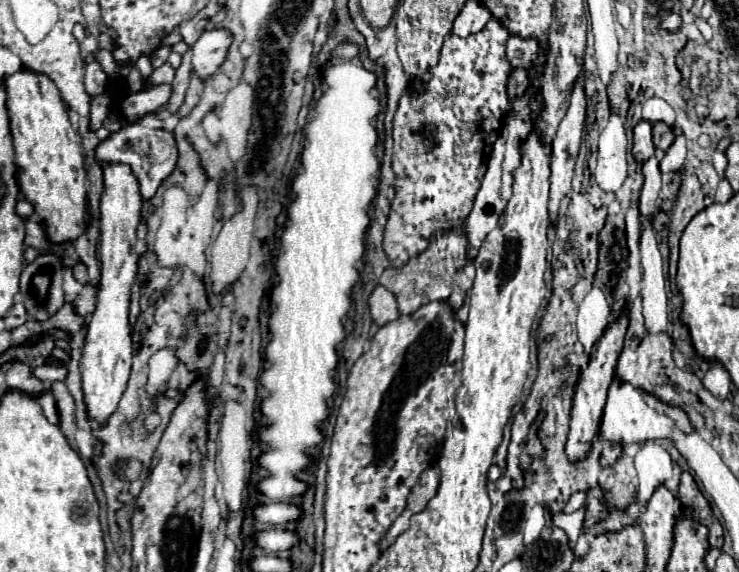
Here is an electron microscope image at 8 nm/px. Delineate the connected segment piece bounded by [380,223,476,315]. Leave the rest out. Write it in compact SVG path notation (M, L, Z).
M462 223L448 231L436 231L428 249L412 257L406 265L388 267L380 277L380 285L396 295L400 315L412 315L432 301L444 301L456 313L464 305L466 291L474 283L474 271L474 261L468 259L468 237Z

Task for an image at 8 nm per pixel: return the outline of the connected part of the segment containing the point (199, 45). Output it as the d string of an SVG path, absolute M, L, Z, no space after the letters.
M226 29L204 31L192 47L194 73L204 81L218 71L230 45L230 33Z

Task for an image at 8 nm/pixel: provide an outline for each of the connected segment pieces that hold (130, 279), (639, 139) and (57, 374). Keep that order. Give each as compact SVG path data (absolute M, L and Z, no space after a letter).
M106 163L102 165L104 171L104 193L100 199L100 219L102 219L102 241L100 241L100 263L102 263L102 277L100 277L100 291L98 291L98 305L96 311L90 317L86 341L82 349L80 359L80 371L82 371L82 391L84 391L84 403L88 411L88 421L94 421L98 425L104 425L110 415L116 411L132 371L132 339L130 339L130 323L128 323L128 307L130 307L130 287L136 281L138 273L138 255L134 251L136 245L136 227L142 217L142 195L140 185L136 183L136 177L132 175L130 167L124 167L124 163Z
M640 121L634 127L634 147L632 155L636 161L648 161L654 155L654 143L652 143L652 123Z
M68 363L60 365L60 367L52 367L52 365L42 365L34 369L34 375L42 381L62 381L68 375Z

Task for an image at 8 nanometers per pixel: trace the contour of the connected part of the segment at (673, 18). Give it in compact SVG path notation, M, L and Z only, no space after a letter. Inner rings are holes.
M664 11L662 13L662 27L668 29L668 31L676 31L680 27L680 17L676 13L670 13L670 11Z

